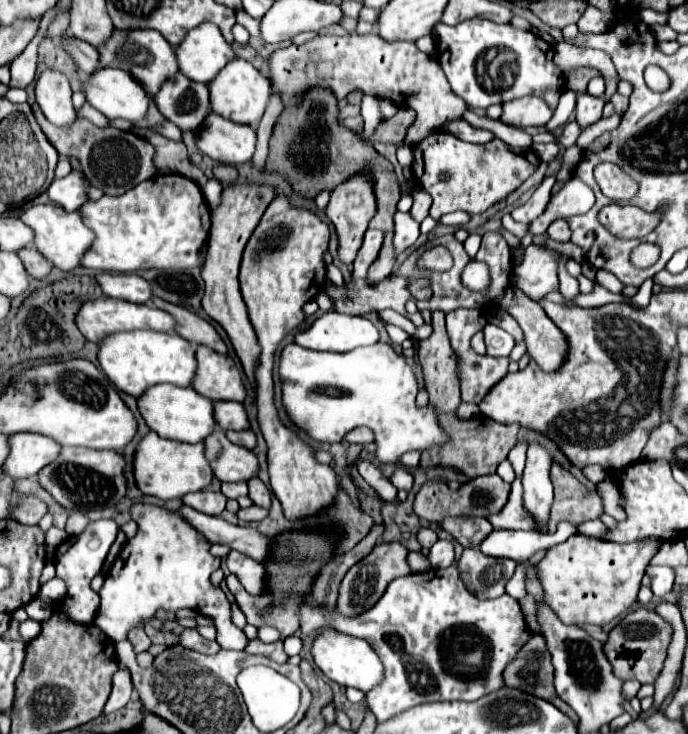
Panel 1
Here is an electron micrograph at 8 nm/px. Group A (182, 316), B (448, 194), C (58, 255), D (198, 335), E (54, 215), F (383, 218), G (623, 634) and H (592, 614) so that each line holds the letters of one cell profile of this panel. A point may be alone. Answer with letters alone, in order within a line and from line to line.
A D
B
C E
F
G
H

